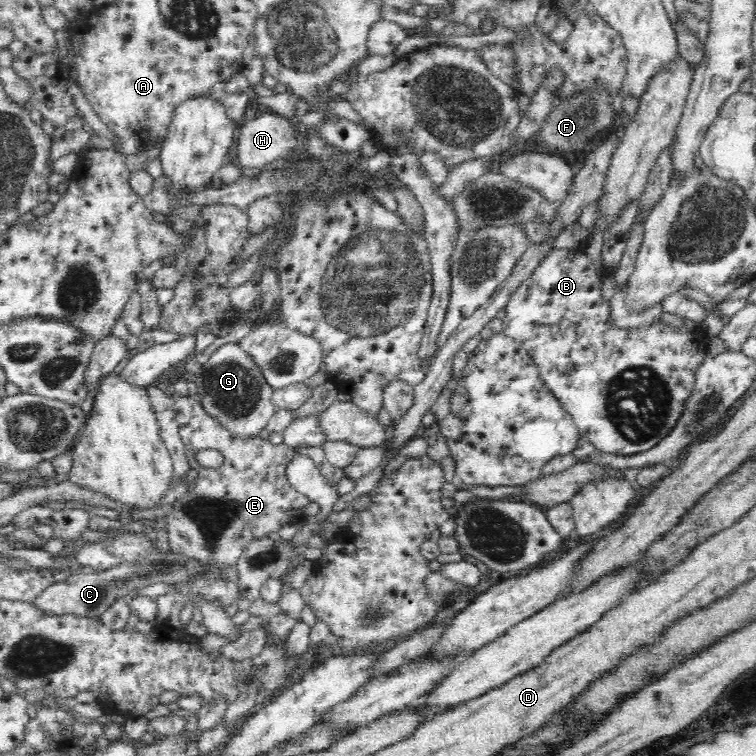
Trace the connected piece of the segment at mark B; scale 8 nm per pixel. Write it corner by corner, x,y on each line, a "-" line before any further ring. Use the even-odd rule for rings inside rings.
554,249
548,254
546,261
535,270
534,274
528,278
506,304
506,314
503,317
502,332
521,344
532,357
533,364
536,364
540,379
546,387
556,396
561,403
562,409
572,417
573,424
578,428
582,439
594,446
596,451
610,453
613,455
630,456
631,454
642,452
643,450
654,448
666,435
678,420
684,403
690,398
690,392
694,388
694,378
696,370
700,368
705,360
704,350
700,347
702,336
694,336
694,329
680,326
668,326
662,320
648,326
648,328
638,328
638,330
628,330
627,328
614,328
608,324
610,312
609,299
602,296
602,280
598,280
594,266
590,264
574,264
574,254
576,250

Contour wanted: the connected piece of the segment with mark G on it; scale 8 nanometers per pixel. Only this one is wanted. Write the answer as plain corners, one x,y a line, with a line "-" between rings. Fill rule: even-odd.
226,343
209,356
208,362
198,367
195,381
204,411
234,437
258,437
277,412
272,403
275,391
238,343

